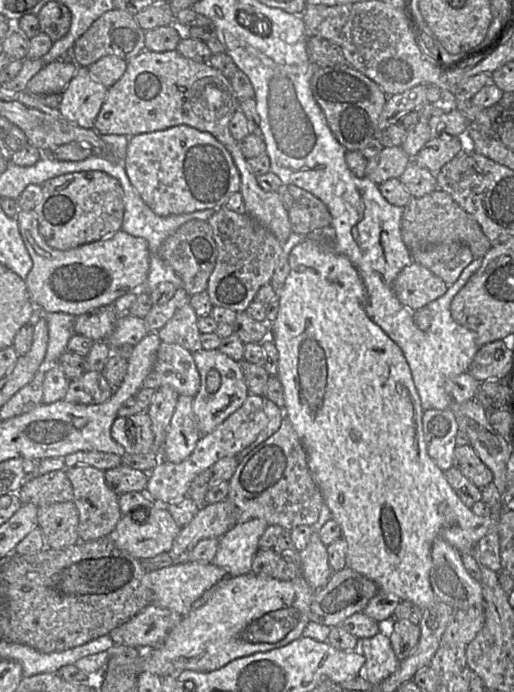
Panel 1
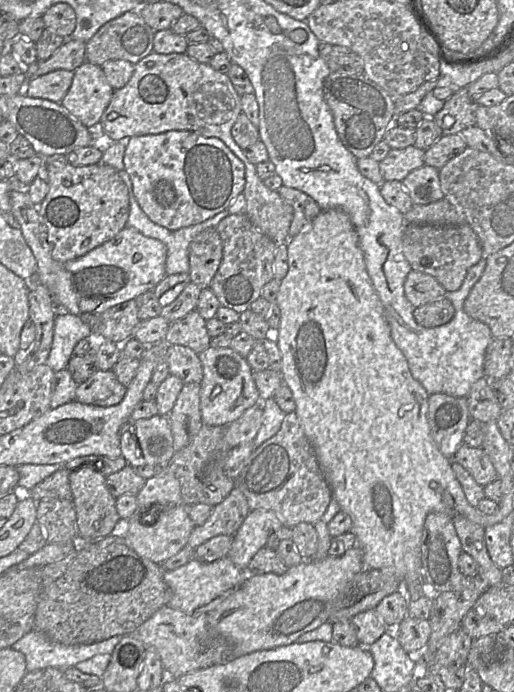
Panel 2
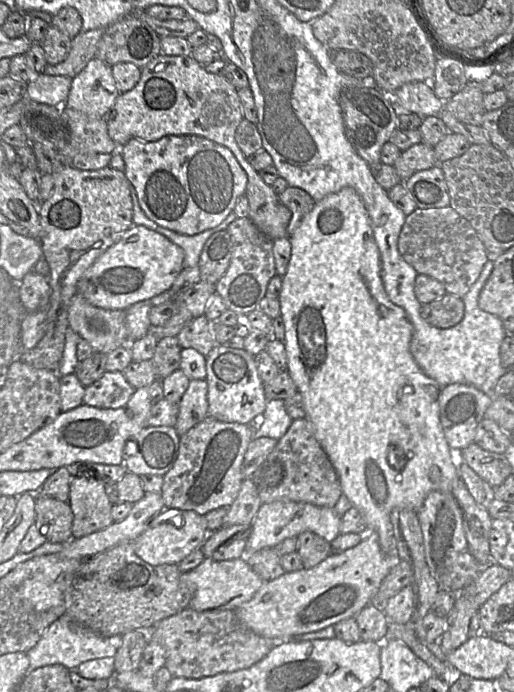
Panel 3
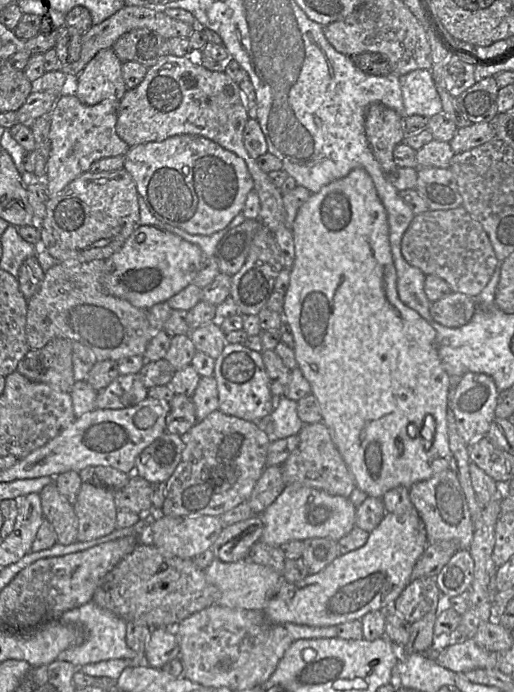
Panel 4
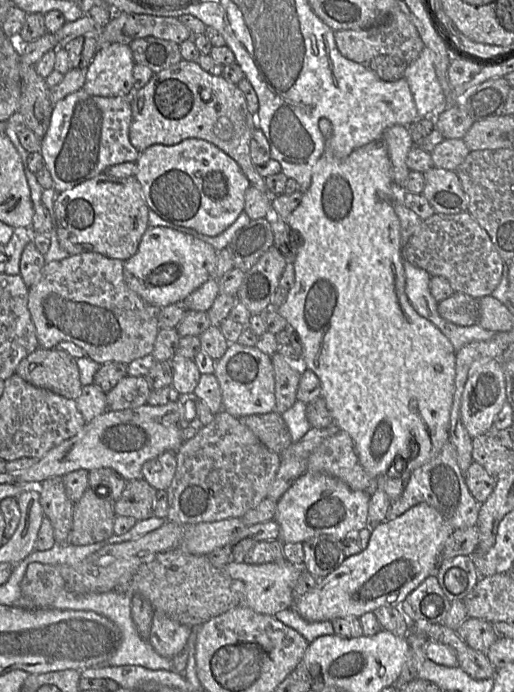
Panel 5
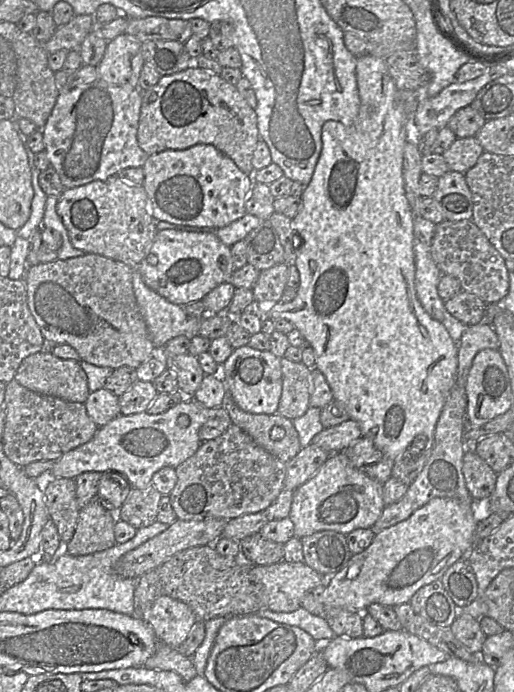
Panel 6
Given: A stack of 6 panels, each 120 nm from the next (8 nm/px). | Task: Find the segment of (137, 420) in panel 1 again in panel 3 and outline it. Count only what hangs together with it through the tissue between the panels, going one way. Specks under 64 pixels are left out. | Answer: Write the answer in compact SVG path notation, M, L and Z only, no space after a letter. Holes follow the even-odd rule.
M145 427L134 436L138 444L137 452L127 455L124 451L123 465L127 472L138 476L164 476L176 461L180 437L174 427Z

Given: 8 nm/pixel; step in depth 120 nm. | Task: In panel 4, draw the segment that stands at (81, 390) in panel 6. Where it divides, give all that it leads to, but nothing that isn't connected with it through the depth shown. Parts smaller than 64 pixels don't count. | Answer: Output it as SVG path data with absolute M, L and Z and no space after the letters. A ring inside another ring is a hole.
M55 338L41 349L30 349L19 361L16 371L32 382L45 383L70 394L75 383L71 340Z

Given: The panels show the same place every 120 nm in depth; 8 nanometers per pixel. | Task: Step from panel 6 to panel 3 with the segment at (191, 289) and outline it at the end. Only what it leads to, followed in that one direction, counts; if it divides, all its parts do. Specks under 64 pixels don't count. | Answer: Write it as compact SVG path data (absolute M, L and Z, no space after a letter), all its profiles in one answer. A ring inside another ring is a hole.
M133 225L81 275L77 282L77 293L93 306L125 310L171 288L183 269L183 262L184 251L181 247L156 231L142 225Z

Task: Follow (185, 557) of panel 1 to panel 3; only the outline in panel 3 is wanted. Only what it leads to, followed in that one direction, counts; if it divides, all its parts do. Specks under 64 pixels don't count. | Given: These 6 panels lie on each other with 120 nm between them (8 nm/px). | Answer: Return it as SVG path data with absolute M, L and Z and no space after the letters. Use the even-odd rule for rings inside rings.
M245 478L237 498L229 507L223 526L251 525L261 505L256 485L251 478Z

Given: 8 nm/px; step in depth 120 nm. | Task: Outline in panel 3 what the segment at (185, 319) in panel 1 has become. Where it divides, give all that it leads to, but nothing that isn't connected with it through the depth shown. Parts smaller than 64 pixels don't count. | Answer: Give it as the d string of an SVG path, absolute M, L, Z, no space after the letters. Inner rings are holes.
M204 315L194 318L176 336L180 346L193 348L205 357L217 345L213 332L213 323Z

